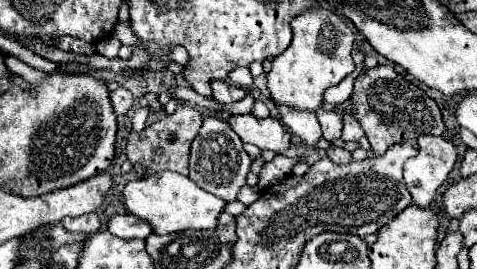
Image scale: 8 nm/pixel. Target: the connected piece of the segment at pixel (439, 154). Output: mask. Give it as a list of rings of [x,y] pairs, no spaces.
[[[433,135],[419,137],[417,147],[419,153],[405,163],[405,183],[413,203],[429,207],[437,189],[451,173],[457,161],[457,151],[451,141]]]

